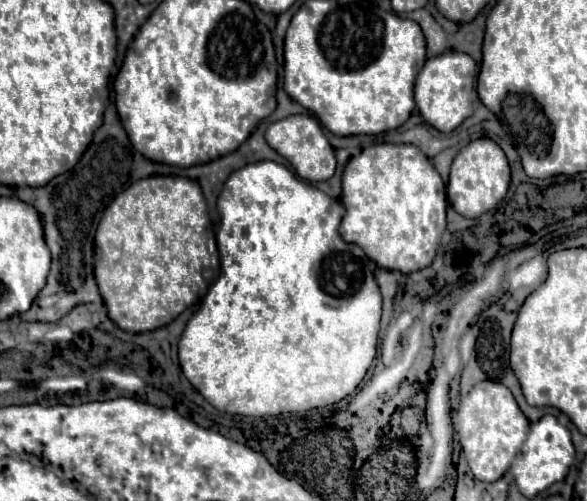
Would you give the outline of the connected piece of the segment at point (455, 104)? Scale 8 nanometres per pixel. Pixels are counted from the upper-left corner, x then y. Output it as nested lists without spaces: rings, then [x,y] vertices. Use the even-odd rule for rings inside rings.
[[[446,51],[442,55],[428,59],[422,71],[418,73],[414,87],[414,99],[422,119],[442,133],[454,131],[464,119],[472,115],[474,83],[476,83],[476,61],[470,55]]]

